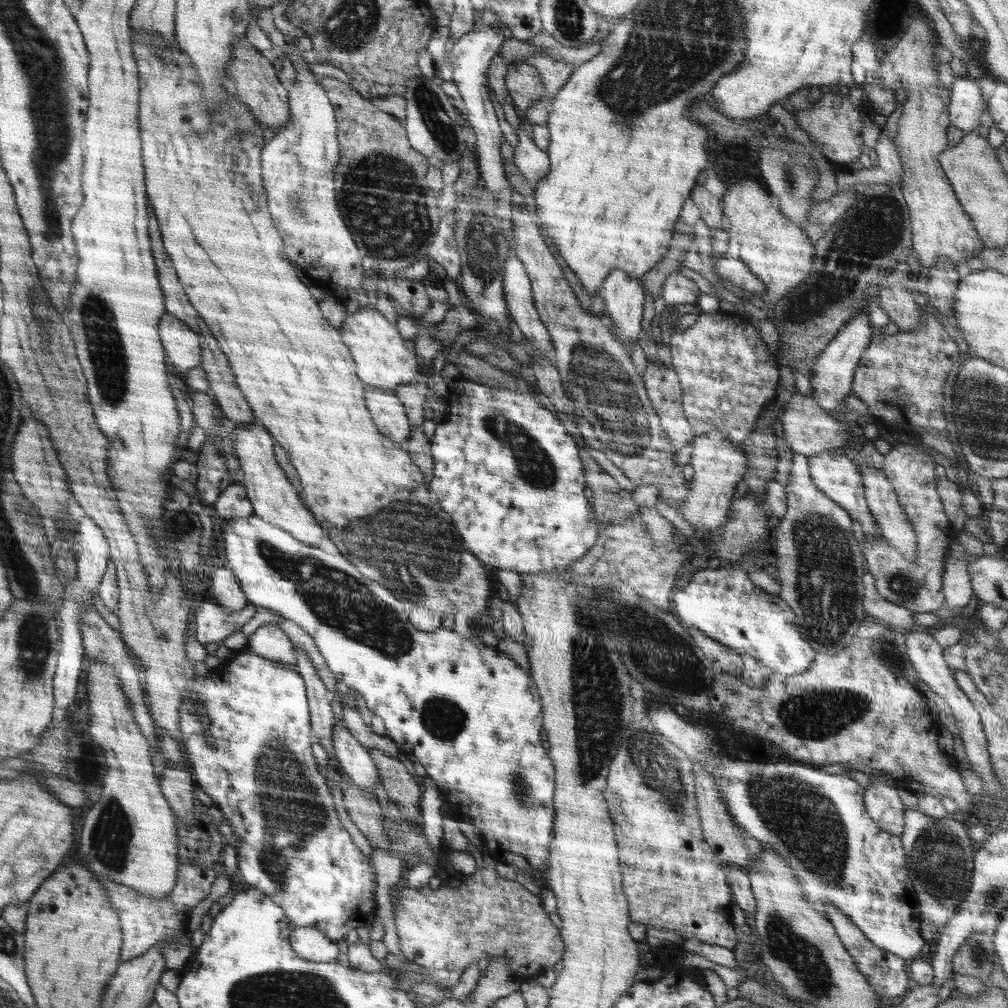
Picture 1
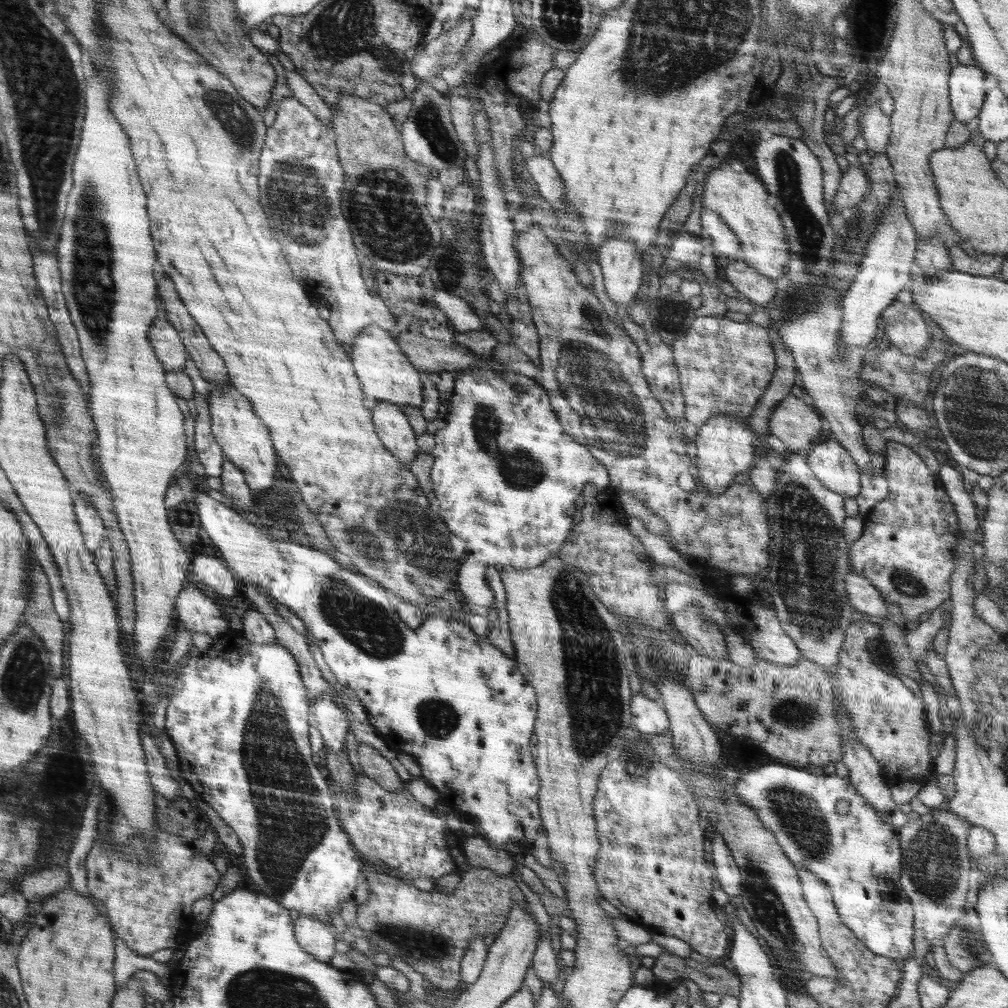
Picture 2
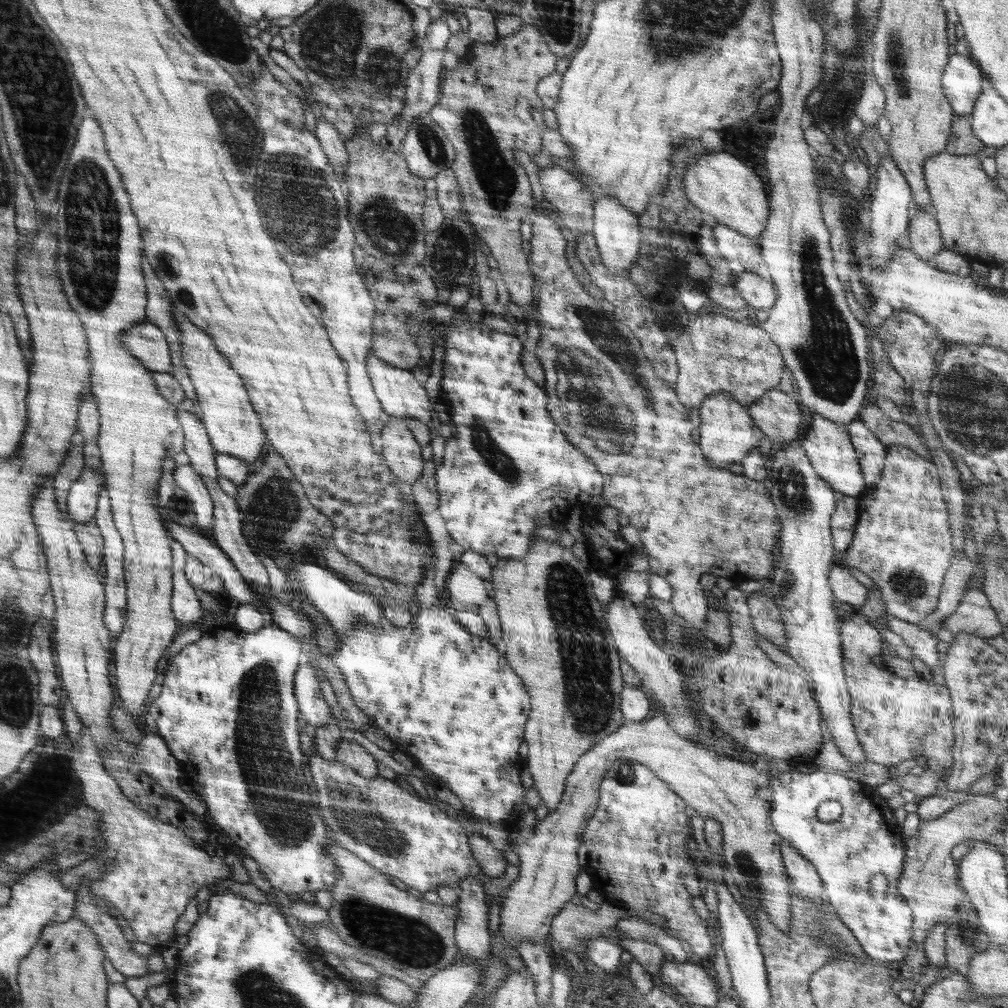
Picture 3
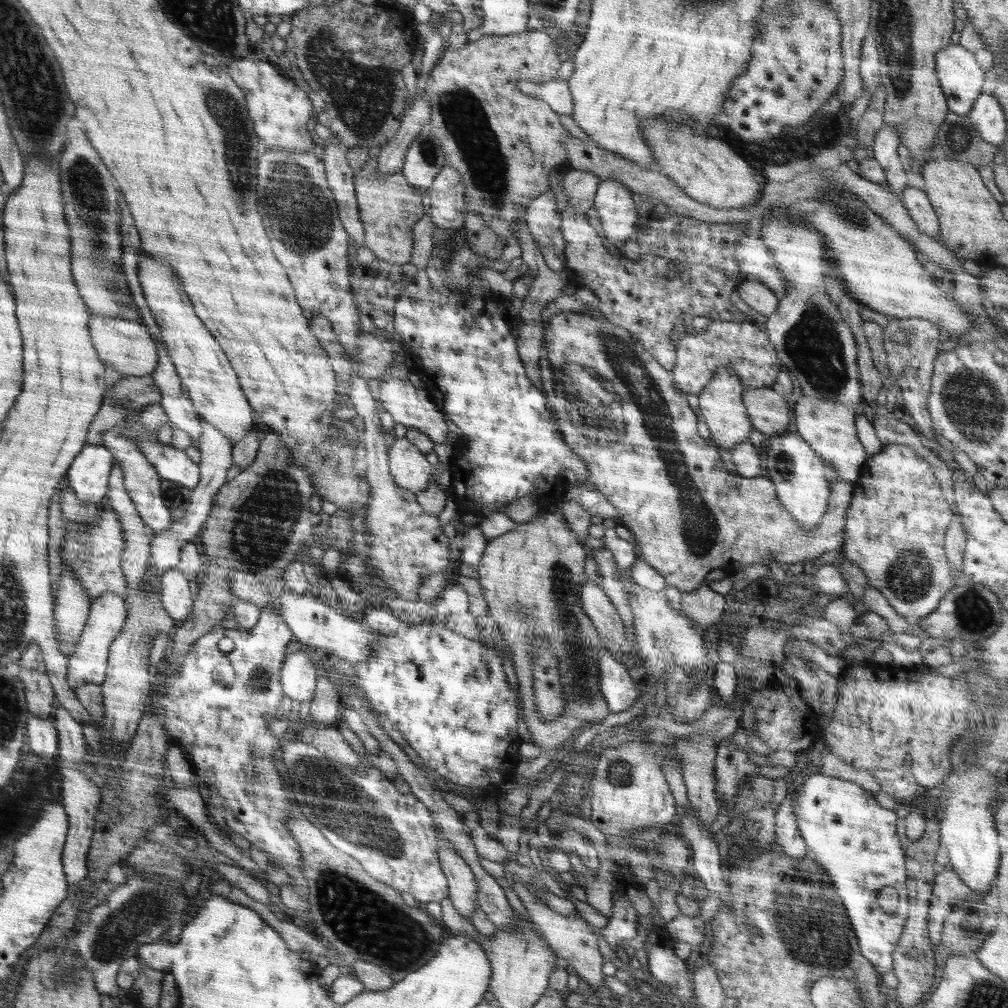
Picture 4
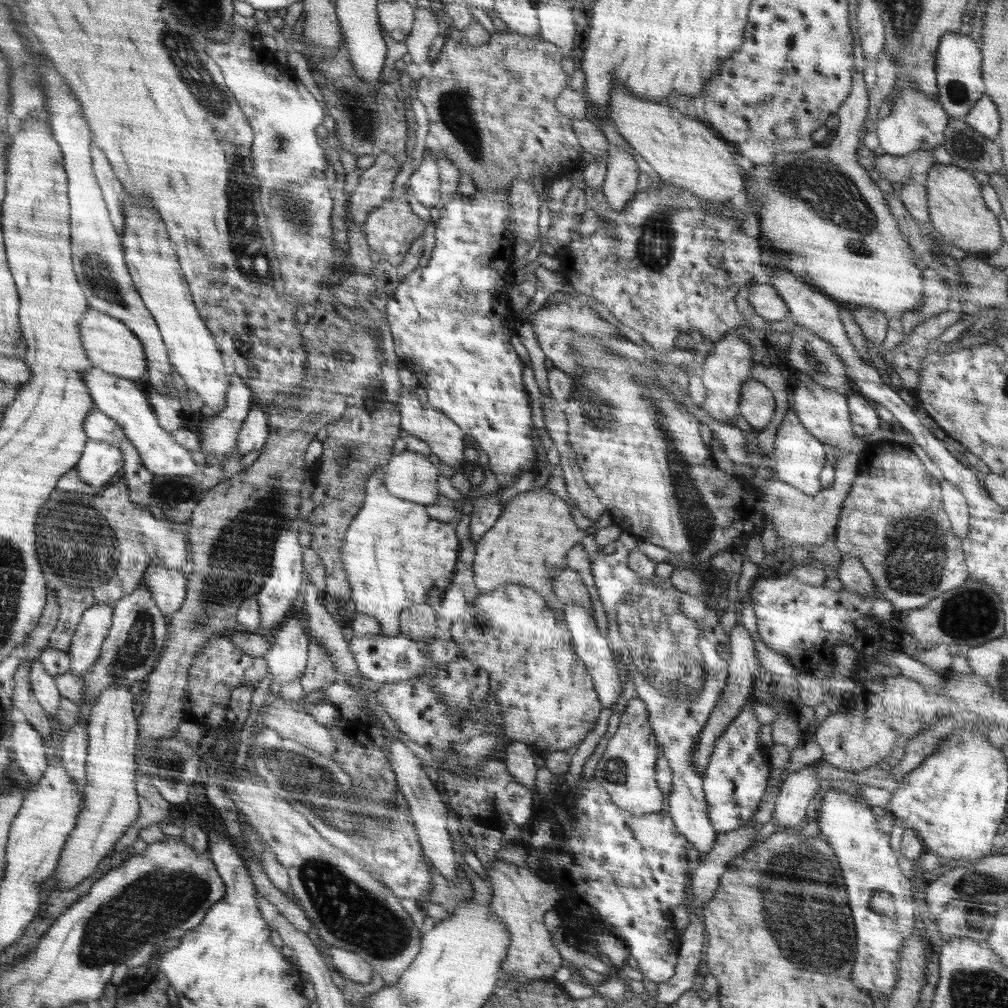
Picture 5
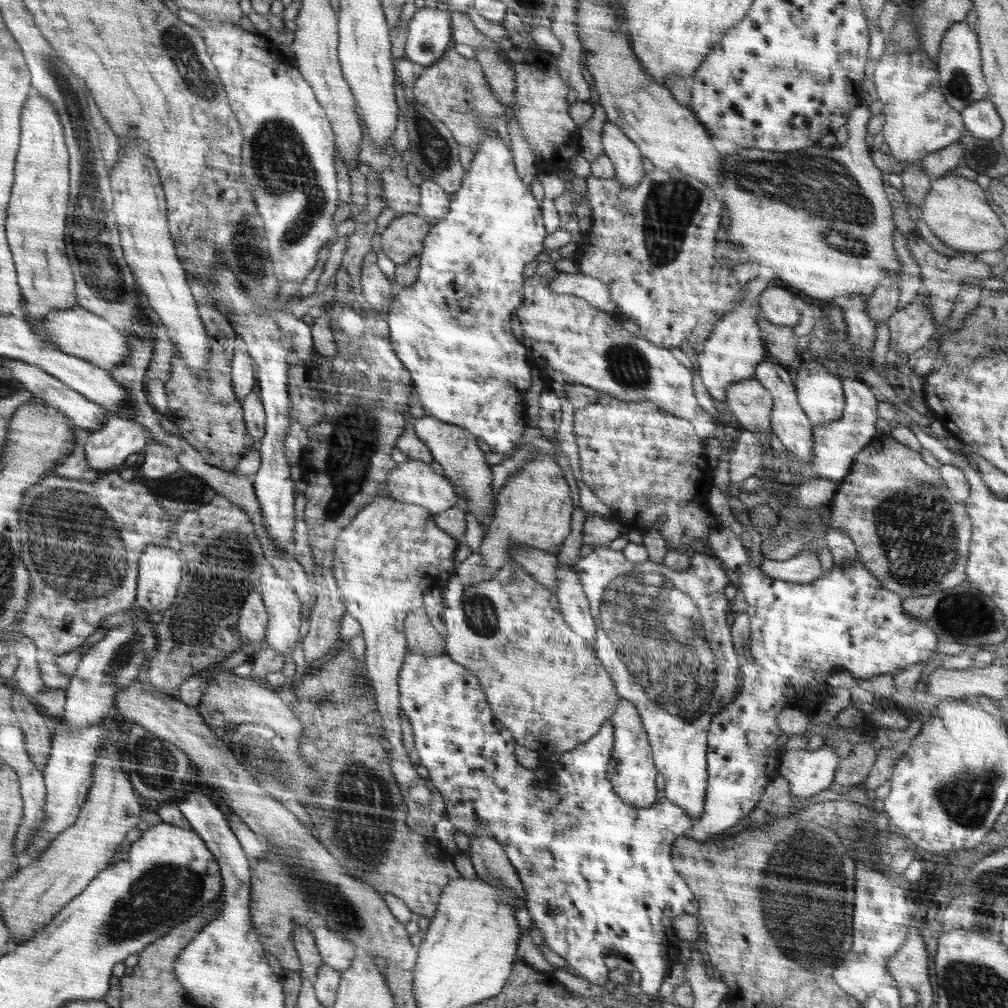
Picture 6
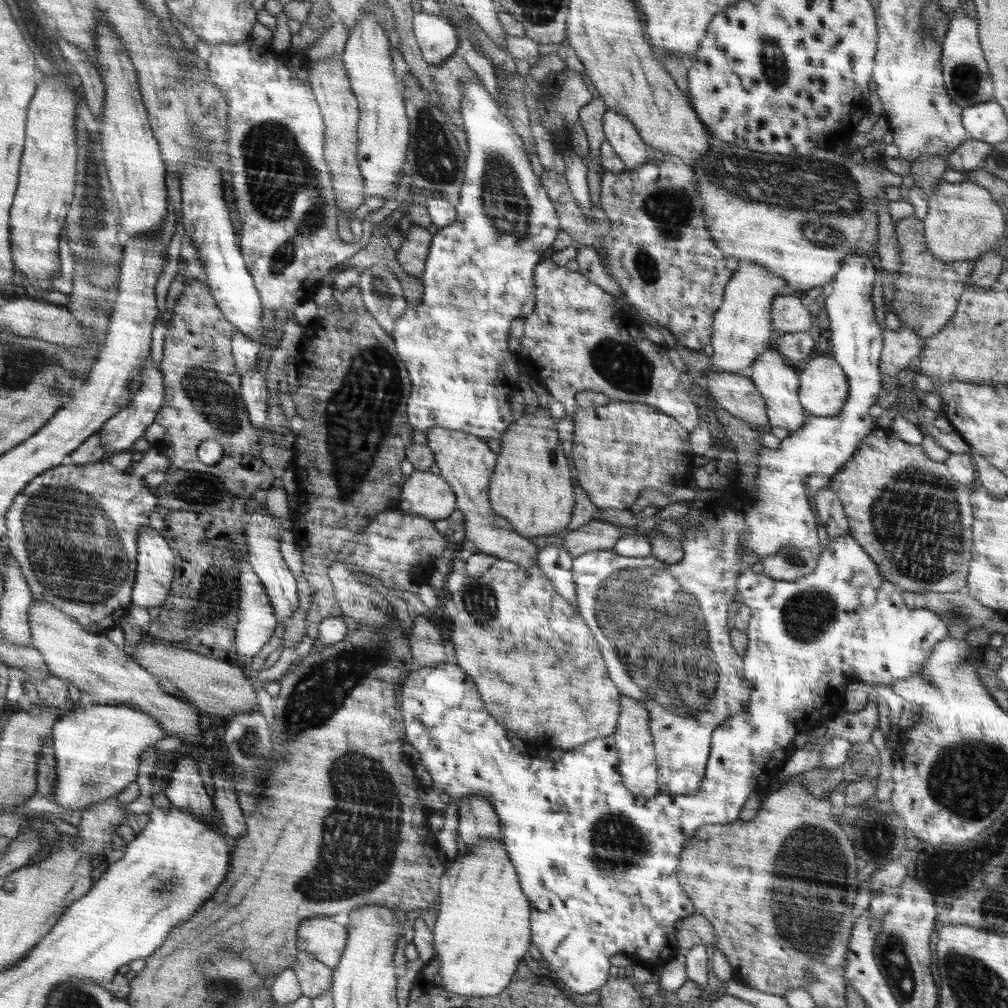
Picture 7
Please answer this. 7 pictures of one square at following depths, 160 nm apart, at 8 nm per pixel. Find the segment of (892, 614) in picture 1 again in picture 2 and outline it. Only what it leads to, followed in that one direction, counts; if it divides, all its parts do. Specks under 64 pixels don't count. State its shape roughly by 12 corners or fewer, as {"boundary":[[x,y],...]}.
{"boundary":[[845,576],[848,600],[875,620],[890,617],[881,593],[865,576]]}

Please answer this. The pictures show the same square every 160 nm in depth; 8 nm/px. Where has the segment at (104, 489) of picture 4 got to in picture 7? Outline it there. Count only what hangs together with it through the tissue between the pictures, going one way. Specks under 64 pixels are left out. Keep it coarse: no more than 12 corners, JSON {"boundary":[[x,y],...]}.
{"boundary":[[151,356],[131,403],[97,432],[105,458],[130,449],[165,395]]}

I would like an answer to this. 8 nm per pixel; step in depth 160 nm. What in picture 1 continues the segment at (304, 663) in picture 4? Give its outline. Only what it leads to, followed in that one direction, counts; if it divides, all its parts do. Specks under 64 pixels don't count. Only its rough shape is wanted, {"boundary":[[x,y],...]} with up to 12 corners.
{"boundary":[[344,722],[332,729],[342,775],[374,793],[379,769]]}

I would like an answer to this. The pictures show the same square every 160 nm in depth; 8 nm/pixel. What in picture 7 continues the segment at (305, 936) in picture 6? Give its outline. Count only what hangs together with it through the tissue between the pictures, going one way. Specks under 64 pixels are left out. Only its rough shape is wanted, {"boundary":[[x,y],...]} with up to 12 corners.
{"boundary":[[298,950],[293,969],[302,994],[313,999],[331,990],[332,969]]}

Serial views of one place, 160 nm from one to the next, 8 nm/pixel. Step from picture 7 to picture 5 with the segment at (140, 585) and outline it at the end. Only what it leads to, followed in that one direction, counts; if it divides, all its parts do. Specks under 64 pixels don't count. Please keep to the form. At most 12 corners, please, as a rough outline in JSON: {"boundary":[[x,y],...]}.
{"boundary":[[149,562],[143,584],[169,617],[187,594],[181,569]]}

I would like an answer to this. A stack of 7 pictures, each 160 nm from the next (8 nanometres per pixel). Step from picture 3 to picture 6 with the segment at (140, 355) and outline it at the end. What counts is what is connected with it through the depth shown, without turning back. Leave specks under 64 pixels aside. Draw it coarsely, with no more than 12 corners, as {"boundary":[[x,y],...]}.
{"boundary":[[79,305],[42,324],[20,315],[53,348],[108,372],[128,336]]}

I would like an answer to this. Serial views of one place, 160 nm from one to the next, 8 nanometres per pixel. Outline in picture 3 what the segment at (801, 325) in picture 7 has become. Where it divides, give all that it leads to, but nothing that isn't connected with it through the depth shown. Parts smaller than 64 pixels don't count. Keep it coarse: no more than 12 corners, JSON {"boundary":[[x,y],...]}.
{"boundary":[[765,273],[736,275],[733,287],[752,311],[778,296]]}

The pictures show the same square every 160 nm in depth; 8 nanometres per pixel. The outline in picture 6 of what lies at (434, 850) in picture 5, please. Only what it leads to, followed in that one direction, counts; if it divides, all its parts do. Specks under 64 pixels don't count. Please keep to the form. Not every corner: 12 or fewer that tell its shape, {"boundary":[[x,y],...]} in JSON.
{"boundary":[[377,498],[335,540],[333,577],[365,666],[408,814],[441,794],[402,744],[406,618],[458,542],[423,506]]}

